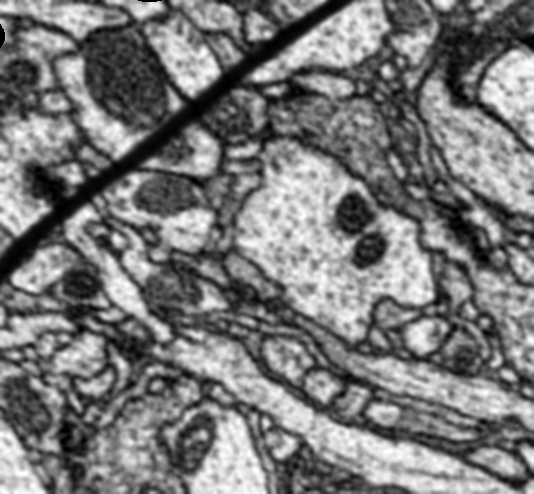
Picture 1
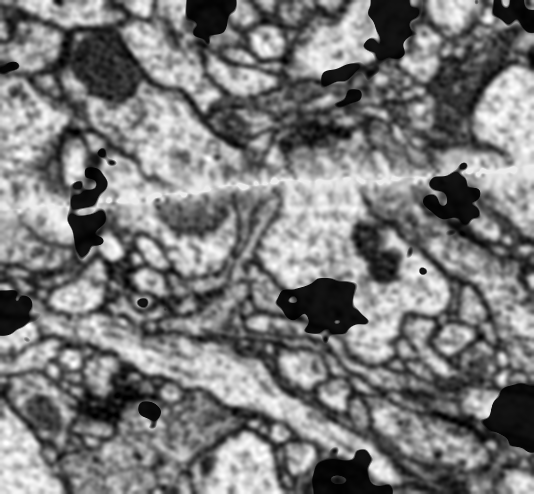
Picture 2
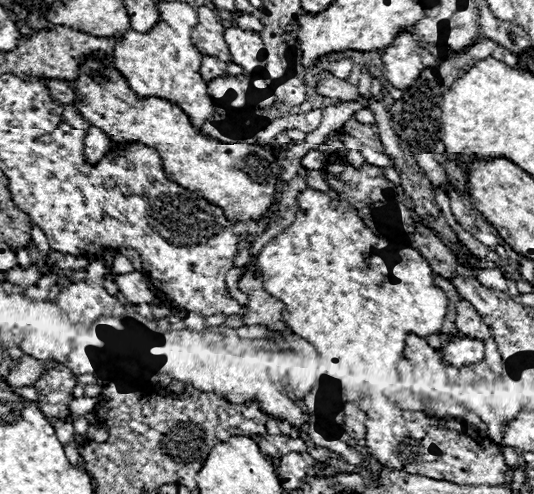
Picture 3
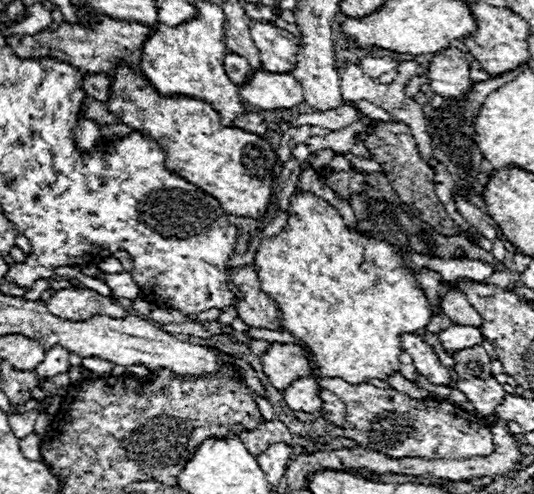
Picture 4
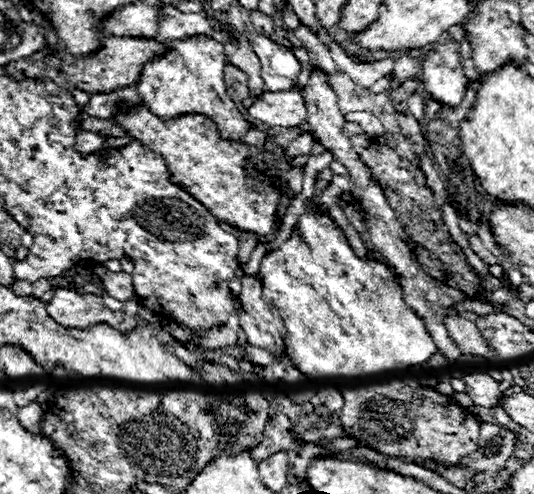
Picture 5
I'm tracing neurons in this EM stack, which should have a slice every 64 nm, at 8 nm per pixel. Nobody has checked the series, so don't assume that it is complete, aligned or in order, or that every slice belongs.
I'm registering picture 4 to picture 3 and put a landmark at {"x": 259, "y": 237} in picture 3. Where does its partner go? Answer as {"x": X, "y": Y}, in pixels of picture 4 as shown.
{"x": 252, "y": 229}

